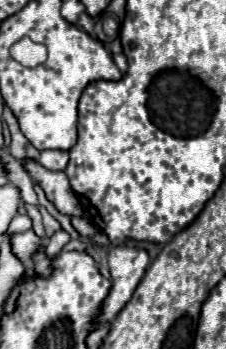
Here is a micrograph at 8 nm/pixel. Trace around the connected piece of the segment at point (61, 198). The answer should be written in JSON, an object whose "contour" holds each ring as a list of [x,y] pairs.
{"contour":[[[27,161],[25,169],[29,171],[31,179],[35,179],[43,191],[47,193],[47,199],[55,203],[55,207],[65,215],[81,215],[79,201],[69,189],[69,181],[63,171],[49,171],[41,167],[37,161]]]}

